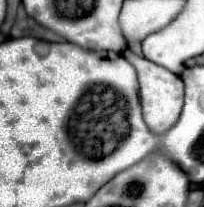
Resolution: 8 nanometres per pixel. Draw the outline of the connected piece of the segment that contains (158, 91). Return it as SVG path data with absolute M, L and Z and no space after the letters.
M126 50L124 56L134 64L134 68L138 70L138 80L140 80L140 98L142 98L142 112L144 112L144 122L150 128L150 132L154 134L164 134L168 132L168 128L172 128L176 124L176 120L180 118L182 112L182 104L184 104L184 82L180 76L172 74L166 68L160 68L152 62L148 62L146 58Z

